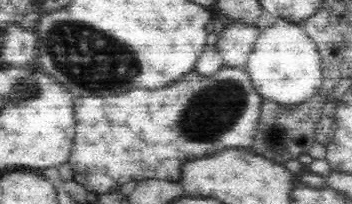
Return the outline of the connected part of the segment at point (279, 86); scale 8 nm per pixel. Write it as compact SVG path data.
M274 20L275 26L263 31L263 36L257 40L253 50L244 62L243 70L248 75L249 83L255 93L259 93L262 100L275 101L281 104L292 105L307 101L312 95L323 87L322 73L317 59L317 50L314 43L309 40L305 32L299 30L293 23Z

